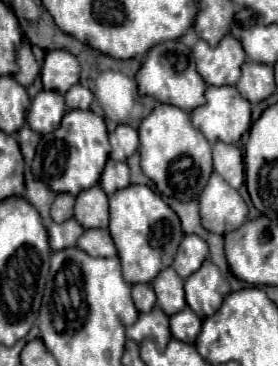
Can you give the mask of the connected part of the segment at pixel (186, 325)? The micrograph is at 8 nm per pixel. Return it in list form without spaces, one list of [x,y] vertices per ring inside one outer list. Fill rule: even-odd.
[[[185,307],[183,311],[177,311],[175,315],[171,315],[169,319],[171,319],[171,335],[175,339],[185,343],[195,343],[203,323],[199,315],[195,315],[189,307]]]

